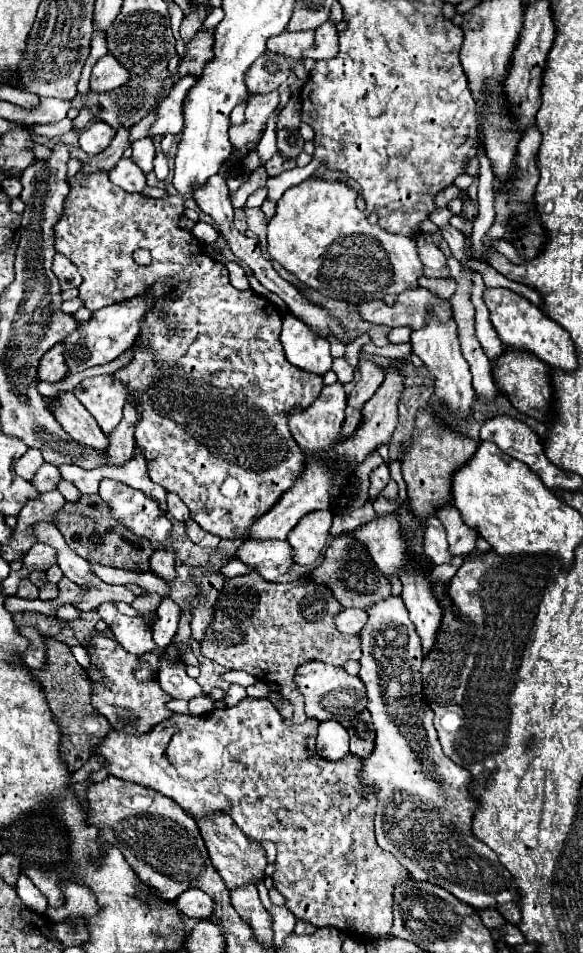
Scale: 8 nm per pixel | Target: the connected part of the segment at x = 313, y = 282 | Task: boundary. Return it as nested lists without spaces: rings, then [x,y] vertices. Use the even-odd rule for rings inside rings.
[[[316,176],[288,188],[276,204],[276,216],[268,224],[268,252],[272,260],[324,296],[352,304],[418,288],[424,264],[418,258],[416,238],[390,234],[378,224],[370,224],[366,214],[356,208],[356,196],[340,180]]]

